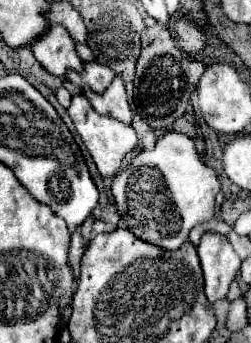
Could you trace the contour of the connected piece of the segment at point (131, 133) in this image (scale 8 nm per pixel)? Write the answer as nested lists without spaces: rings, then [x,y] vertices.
[[[83,93],[73,95],[67,113],[69,113],[69,117],[71,117],[71,121],[73,121],[75,129],[77,129],[77,133],[81,135],[85,147],[89,149],[89,153],[91,153],[91,157],[93,157],[97,169],[99,169],[99,173],[101,173],[103,177],[115,177],[115,175],[121,171],[121,163],[123,163],[125,155],[131,153],[131,151],[137,147],[137,143],[139,143],[139,139],[137,139],[137,135],[135,135],[135,129],[129,127],[129,125],[125,125],[125,123],[121,123],[121,121],[117,121],[117,119],[113,119],[113,117],[99,115],[99,113],[91,107],[89,99],[87,99]]]

